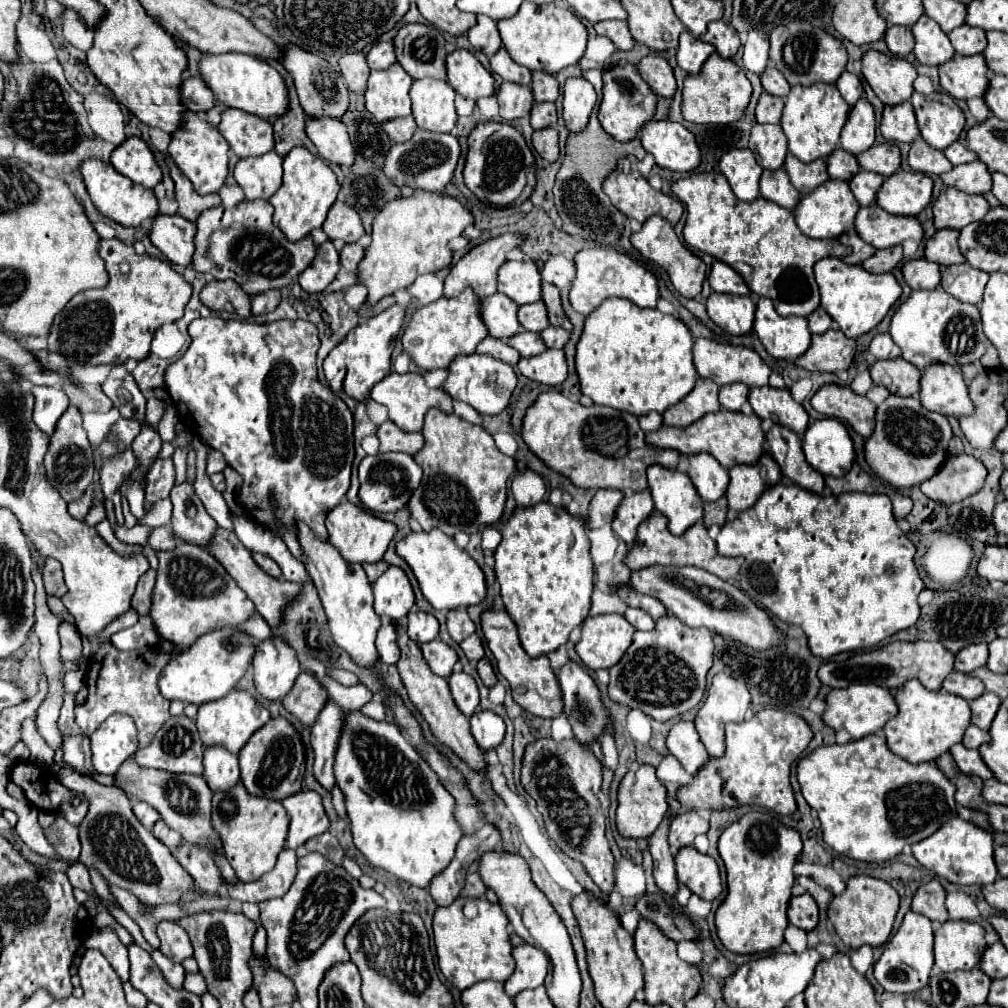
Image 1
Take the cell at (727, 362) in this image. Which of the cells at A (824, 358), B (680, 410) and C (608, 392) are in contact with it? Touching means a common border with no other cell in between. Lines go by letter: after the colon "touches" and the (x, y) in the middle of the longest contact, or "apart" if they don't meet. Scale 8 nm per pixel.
A: apart
B: touches (710, 378)
C: touches (692, 358)

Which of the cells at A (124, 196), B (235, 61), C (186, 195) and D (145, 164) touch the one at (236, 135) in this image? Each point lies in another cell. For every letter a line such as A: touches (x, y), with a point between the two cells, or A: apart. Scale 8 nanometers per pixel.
A: apart
B: touches (250, 113)
C: apart
D: apart

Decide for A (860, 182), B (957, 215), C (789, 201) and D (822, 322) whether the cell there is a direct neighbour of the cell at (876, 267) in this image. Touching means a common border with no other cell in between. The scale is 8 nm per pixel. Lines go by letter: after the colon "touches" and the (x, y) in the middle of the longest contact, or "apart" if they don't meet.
A: apart
B: apart
C: apart
D: apart

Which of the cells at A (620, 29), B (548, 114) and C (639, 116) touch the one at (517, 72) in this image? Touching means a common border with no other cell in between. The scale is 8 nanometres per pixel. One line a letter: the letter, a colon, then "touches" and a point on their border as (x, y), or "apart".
A: apart
B: apart
C: apart

